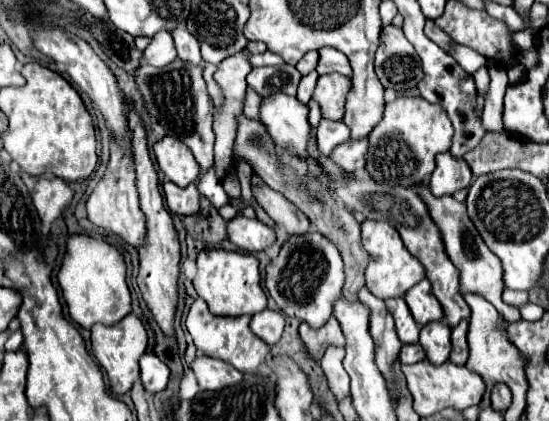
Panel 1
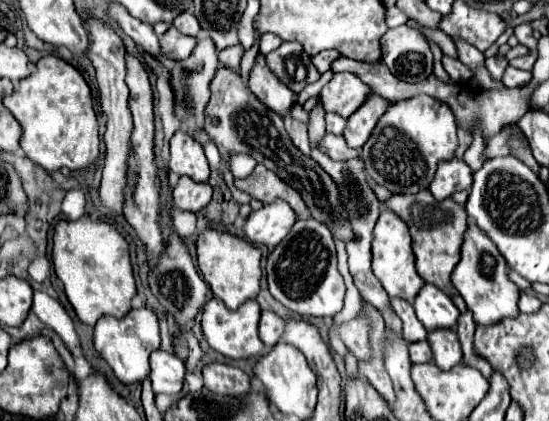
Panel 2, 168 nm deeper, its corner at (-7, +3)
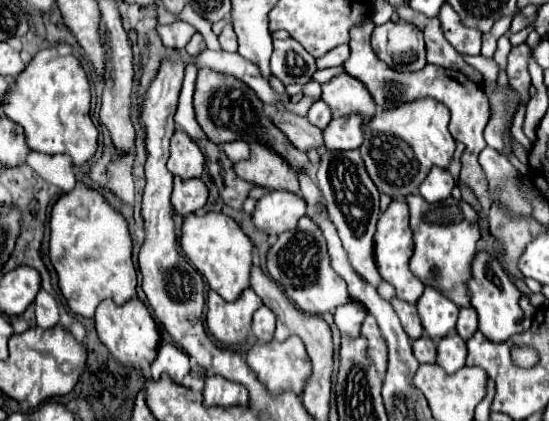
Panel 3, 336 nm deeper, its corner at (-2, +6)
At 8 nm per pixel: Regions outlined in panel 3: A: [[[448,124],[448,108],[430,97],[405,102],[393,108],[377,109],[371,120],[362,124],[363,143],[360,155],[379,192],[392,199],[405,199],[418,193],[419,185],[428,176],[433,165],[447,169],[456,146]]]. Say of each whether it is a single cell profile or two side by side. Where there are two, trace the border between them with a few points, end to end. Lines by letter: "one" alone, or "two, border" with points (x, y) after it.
A: one

